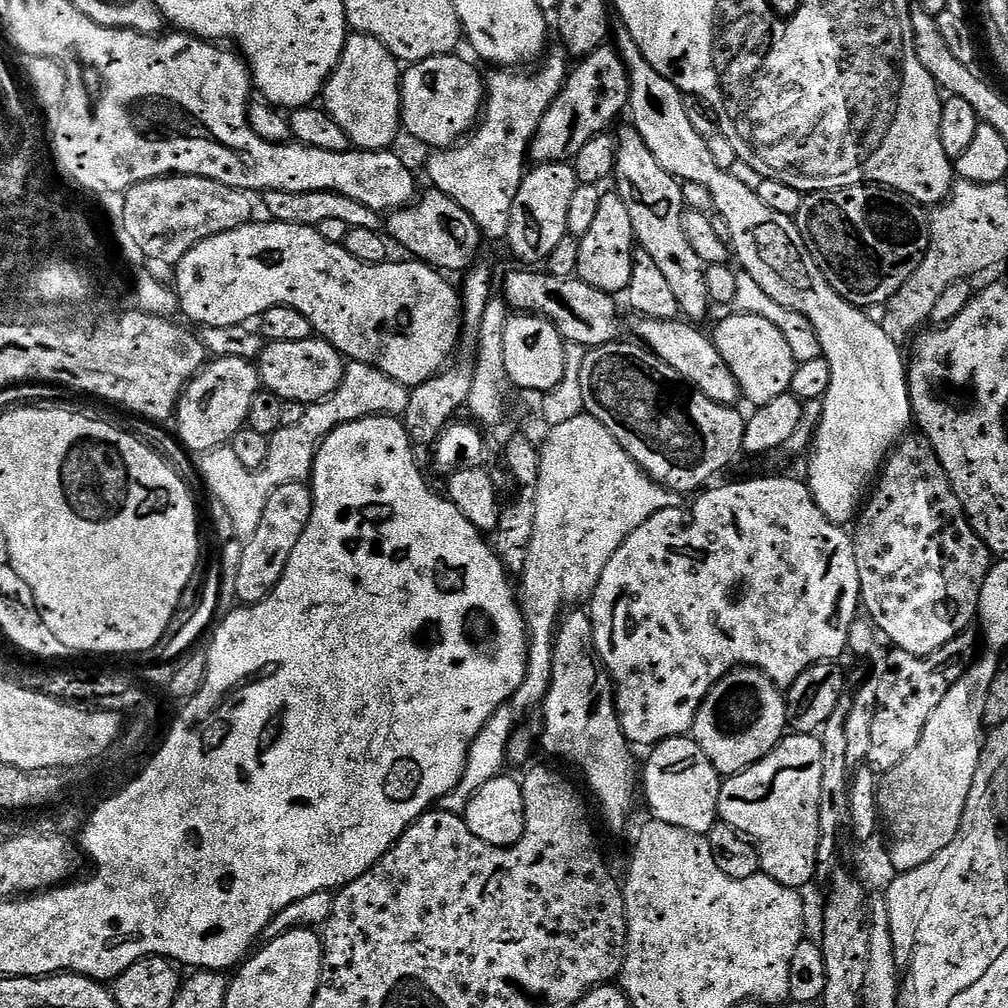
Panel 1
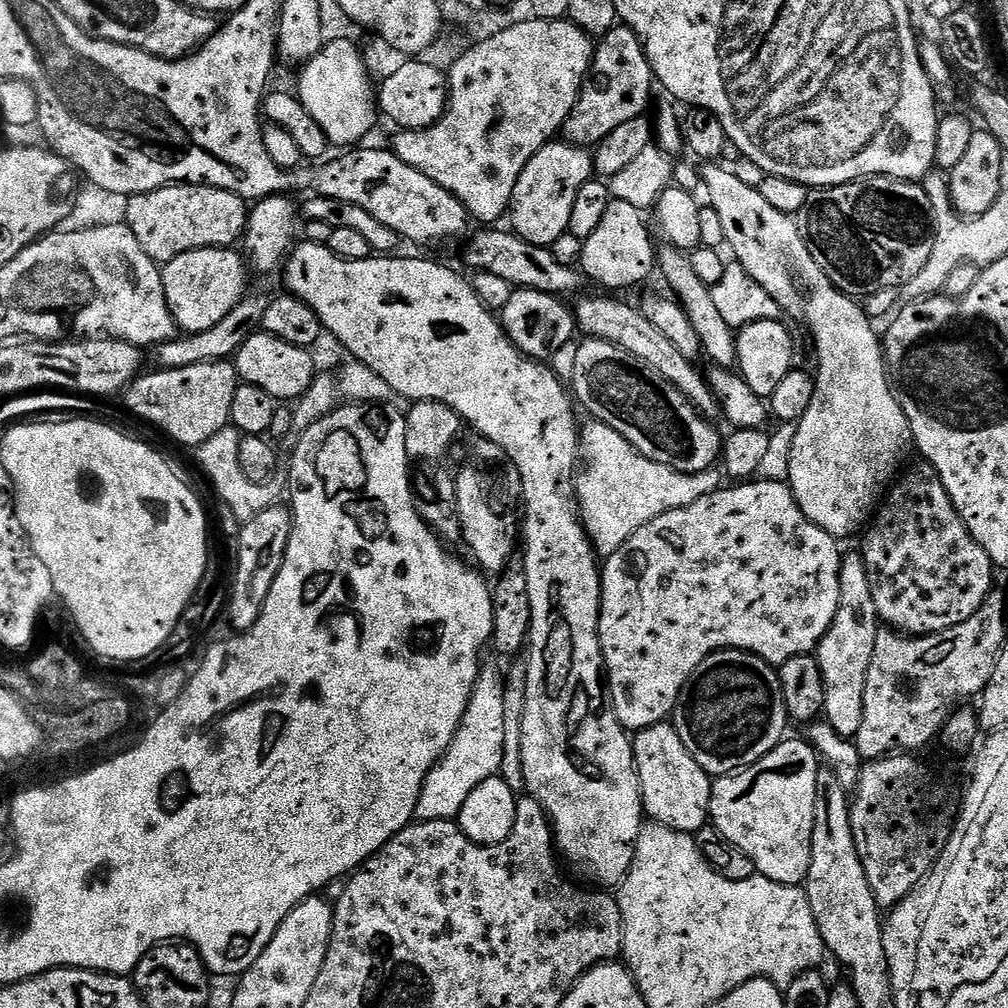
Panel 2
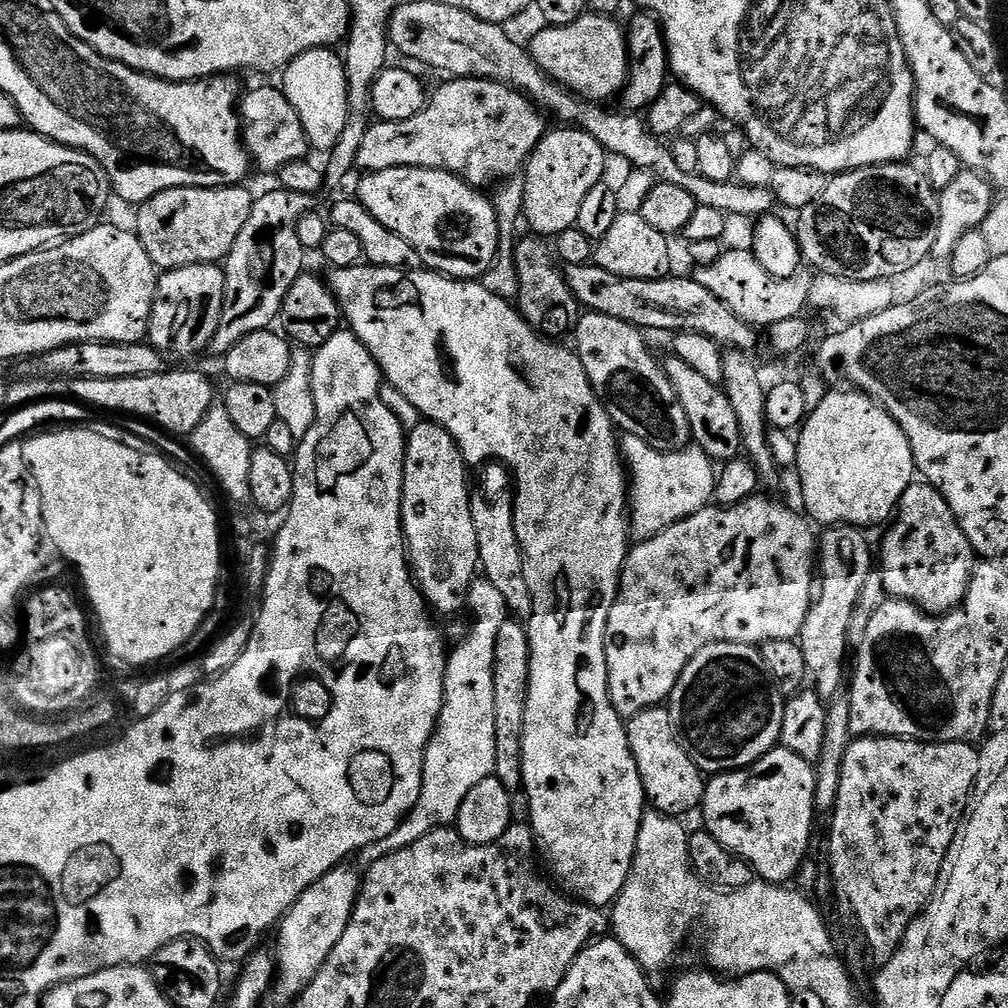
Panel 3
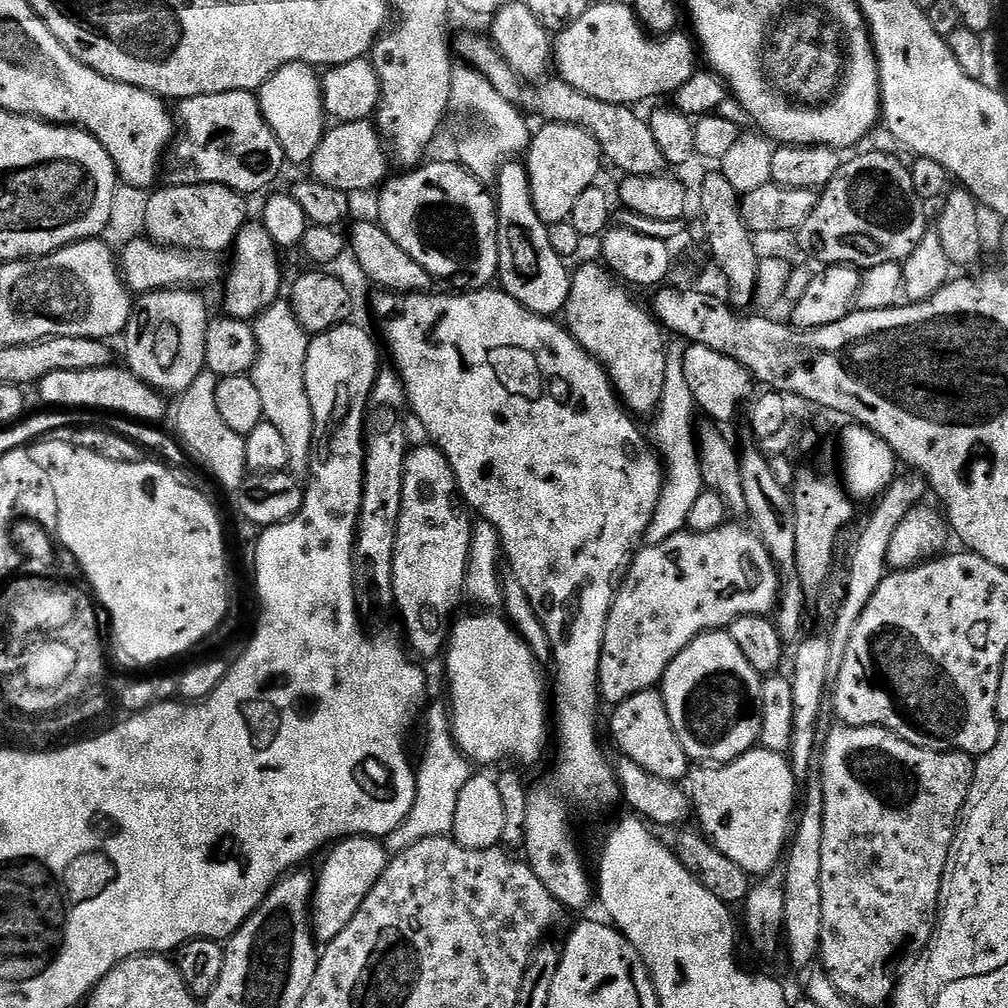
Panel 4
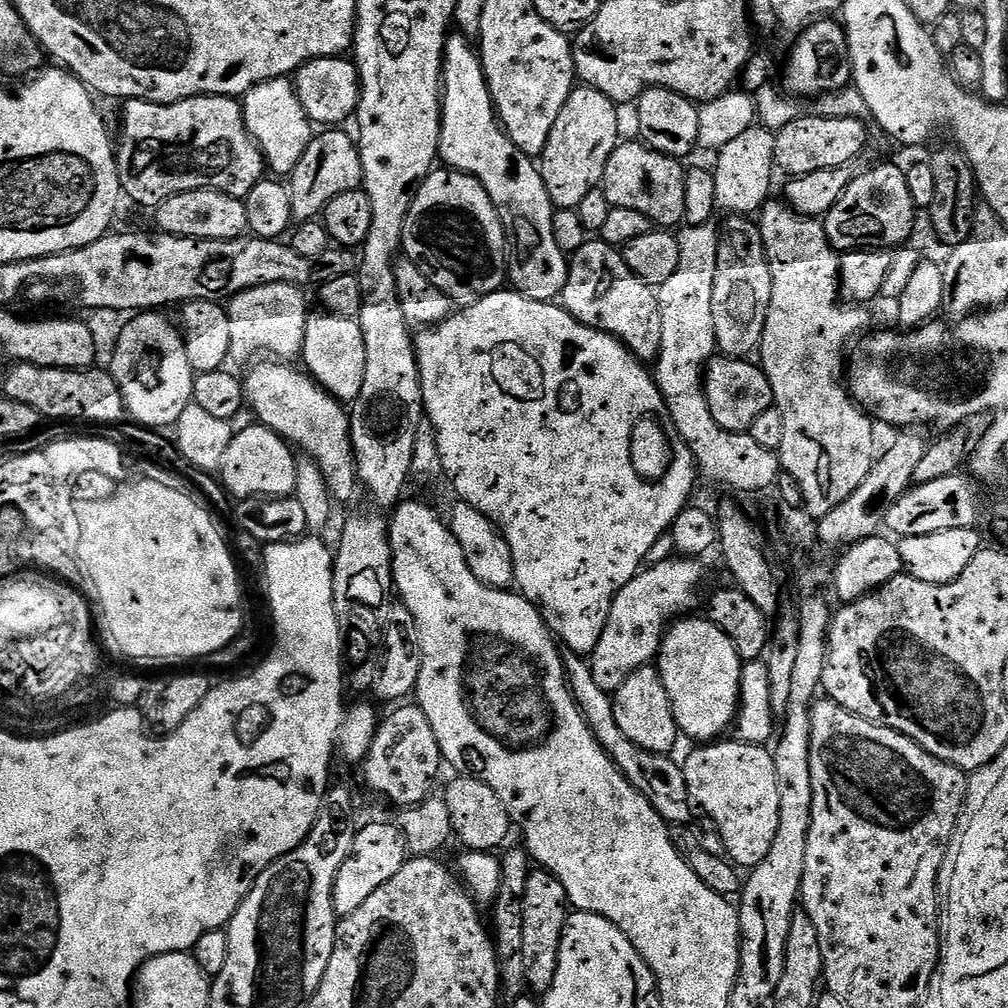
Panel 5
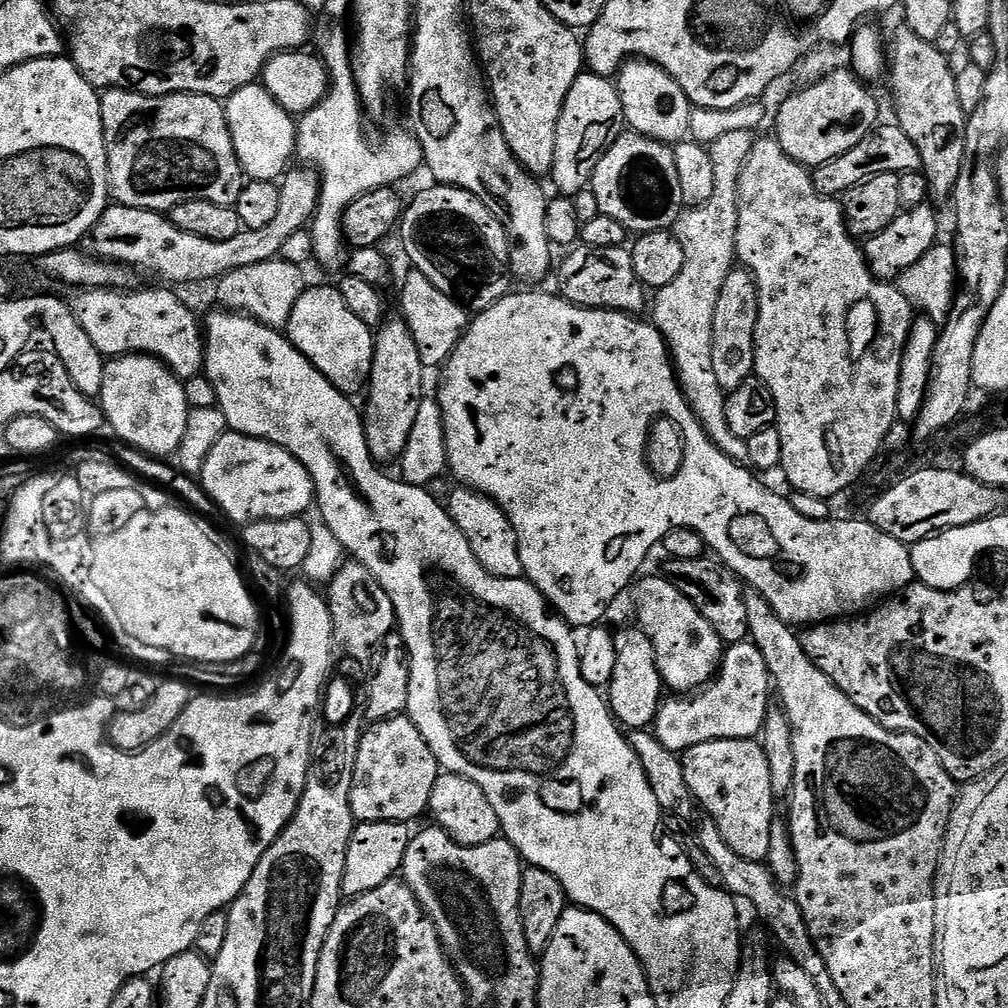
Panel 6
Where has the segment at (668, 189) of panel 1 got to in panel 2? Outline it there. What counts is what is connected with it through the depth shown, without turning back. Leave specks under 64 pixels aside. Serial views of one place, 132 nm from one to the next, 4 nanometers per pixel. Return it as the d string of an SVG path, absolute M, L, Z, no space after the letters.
M661 247L658 252L658 272L659 275L664 275L665 282L672 287L671 295L680 301L686 318L690 318L694 331L700 339L701 353L705 357L709 356L712 359L711 363L717 368L735 369L737 367L736 332L728 325L726 318L722 318L722 313L714 307L712 289L702 282L697 274L694 274L689 257L678 248Z

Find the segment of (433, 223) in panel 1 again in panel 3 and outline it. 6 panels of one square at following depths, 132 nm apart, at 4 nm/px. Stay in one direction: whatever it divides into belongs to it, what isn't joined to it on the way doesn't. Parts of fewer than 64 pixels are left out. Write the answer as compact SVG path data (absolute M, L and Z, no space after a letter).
M594 262L582 266L567 266L562 275L581 309L630 322L641 330L653 328L656 332L668 332L667 334L693 332L710 338L725 349L737 348L749 354L755 353L757 329L742 322L742 318L738 318L734 310L726 306L726 302L714 298L714 294L710 294L710 290L706 290L706 286L699 284L695 278L688 277L687 280L686 277L675 274L669 274L660 280L622 278L618 274L602 270L602 266Z

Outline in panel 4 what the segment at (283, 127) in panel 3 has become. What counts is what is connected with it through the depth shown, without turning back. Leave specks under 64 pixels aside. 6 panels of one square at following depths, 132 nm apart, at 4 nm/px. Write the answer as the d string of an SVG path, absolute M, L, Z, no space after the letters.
M223 92L179 101L178 124L182 131L171 145L166 160L166 172L172 175L173 185L189 181L221 184L235 192L249 194L270 187L286 168L282 146L274 130L270 130L259 99L253 93Z

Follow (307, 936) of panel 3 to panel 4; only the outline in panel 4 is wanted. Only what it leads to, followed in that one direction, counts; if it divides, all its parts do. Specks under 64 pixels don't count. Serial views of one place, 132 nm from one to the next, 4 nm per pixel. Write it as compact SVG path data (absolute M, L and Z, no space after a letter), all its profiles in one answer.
M371 836L347 837L339 841L328 854L320 868L320 876L318 872L315 877L312 890L312 931L320 942L338 938L338 934L350 926L350 918L358 914L370 890L374 890L378 878L382 878L390 859L388 849L379 839Z

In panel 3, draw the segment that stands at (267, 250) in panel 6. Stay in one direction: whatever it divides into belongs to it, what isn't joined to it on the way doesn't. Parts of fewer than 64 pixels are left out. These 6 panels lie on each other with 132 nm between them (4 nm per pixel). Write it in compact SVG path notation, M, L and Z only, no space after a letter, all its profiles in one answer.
M448 78L443 82L445 84L433 96L431 93L424 108L414 114L414 118L380 120L368 127L362 144L358 146L356 168L364 172L391 168L437 168L462 178L477 190L487 189L487 184L495 185L517 175L546 134L546 128L540 125L542 116L536 105L521 92L496 80Z

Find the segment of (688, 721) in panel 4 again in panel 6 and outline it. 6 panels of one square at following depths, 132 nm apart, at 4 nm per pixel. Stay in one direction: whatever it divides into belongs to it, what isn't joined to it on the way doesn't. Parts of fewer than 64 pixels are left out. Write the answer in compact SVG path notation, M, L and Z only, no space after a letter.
M645 575L640 584L640 621L639 627L652 640L656 665L665 689L676 694L692 694L704 687L720 671L720 662L726 651L726 645L714 626L663 575Z

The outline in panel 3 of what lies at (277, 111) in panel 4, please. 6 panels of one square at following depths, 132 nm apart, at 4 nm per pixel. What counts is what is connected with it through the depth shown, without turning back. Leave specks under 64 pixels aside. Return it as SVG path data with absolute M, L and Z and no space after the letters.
M315 48L298 54L283 69L284 96L294 106L298 114L298 122L302 122L302 130L306 130L306 138L313 149L321 154L331 152L332 147L342 138L342 130L346 130L348 117L348 83L344 61L339 55L335 56L332 48Z

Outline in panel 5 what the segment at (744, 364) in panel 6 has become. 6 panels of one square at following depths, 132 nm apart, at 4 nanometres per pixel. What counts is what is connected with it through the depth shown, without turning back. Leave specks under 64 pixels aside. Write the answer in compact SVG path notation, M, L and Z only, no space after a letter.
M729 215L723 225L719 225L720 241L718 242L718 267L714 270L714 334L716 347L725 356L748 358L760 347L760 339L766 326L766 318L770 310L770 294L772 279L770 266L766 258L766 250L762 242L759 223L747 216Z

